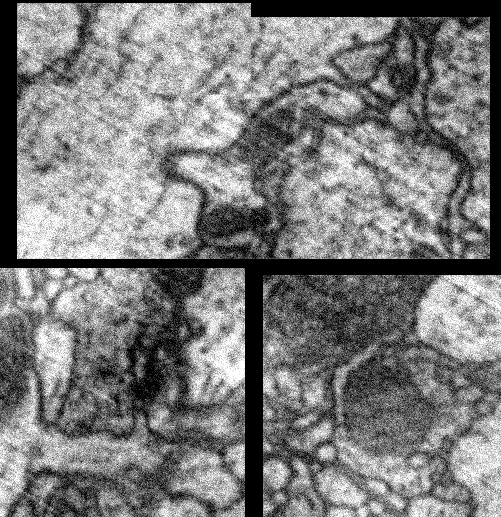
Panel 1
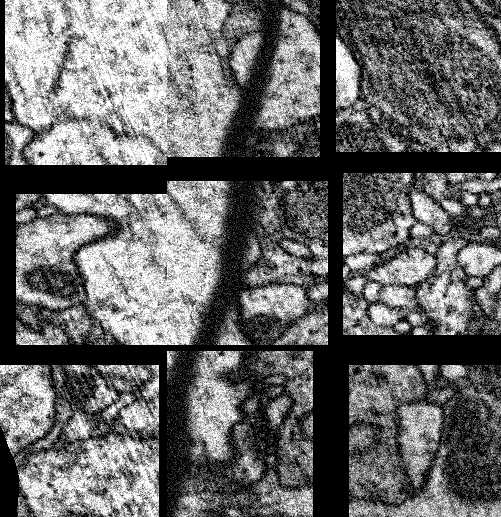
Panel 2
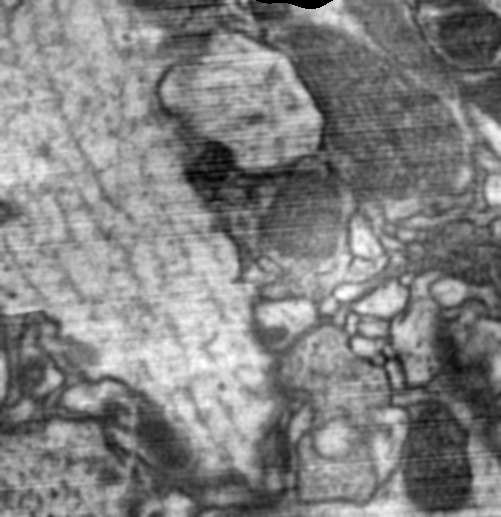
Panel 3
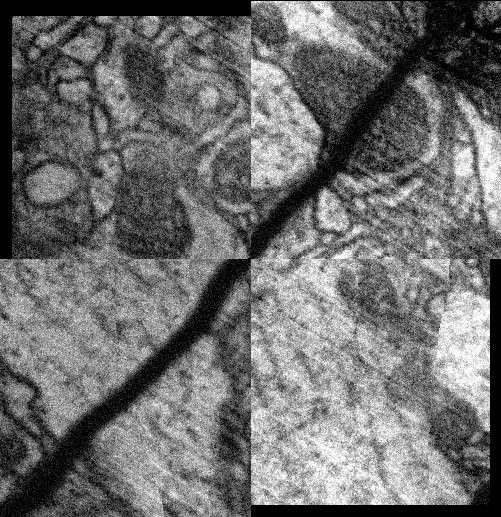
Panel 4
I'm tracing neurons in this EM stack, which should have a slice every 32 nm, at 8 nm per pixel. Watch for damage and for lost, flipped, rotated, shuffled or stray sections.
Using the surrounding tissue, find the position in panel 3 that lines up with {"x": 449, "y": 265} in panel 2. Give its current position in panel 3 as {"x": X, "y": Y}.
{"x": 421, "y": 296}

